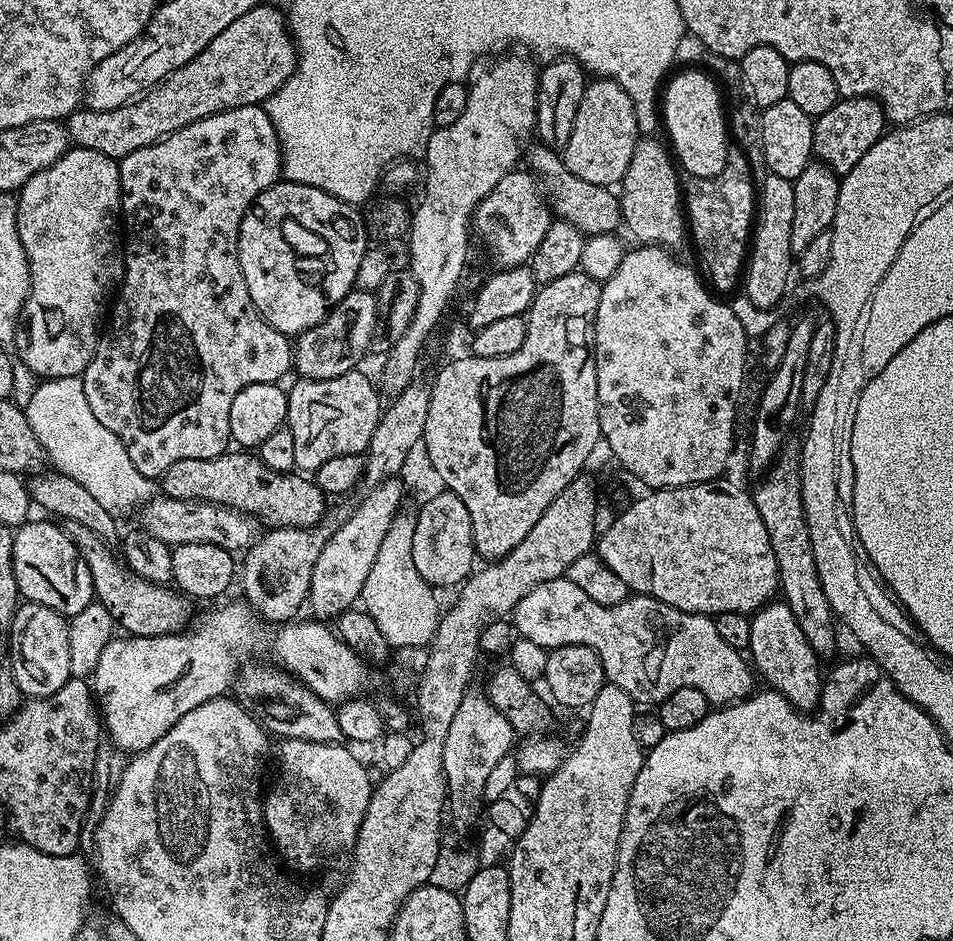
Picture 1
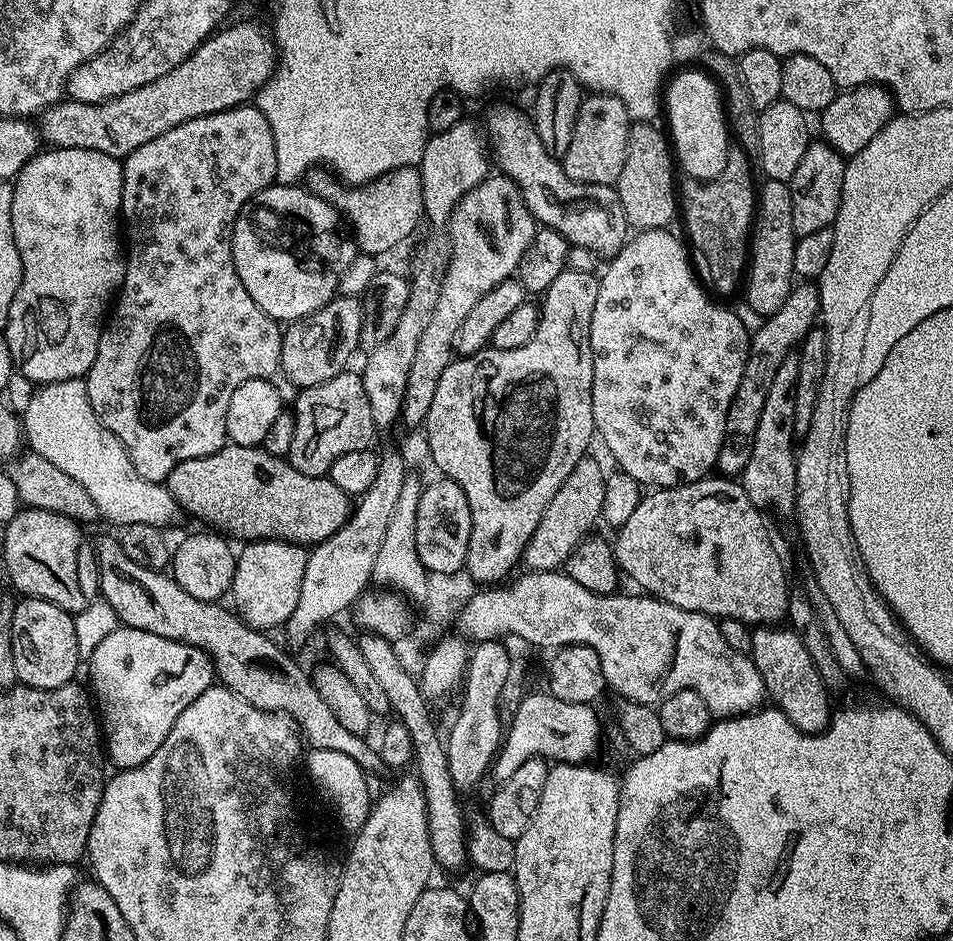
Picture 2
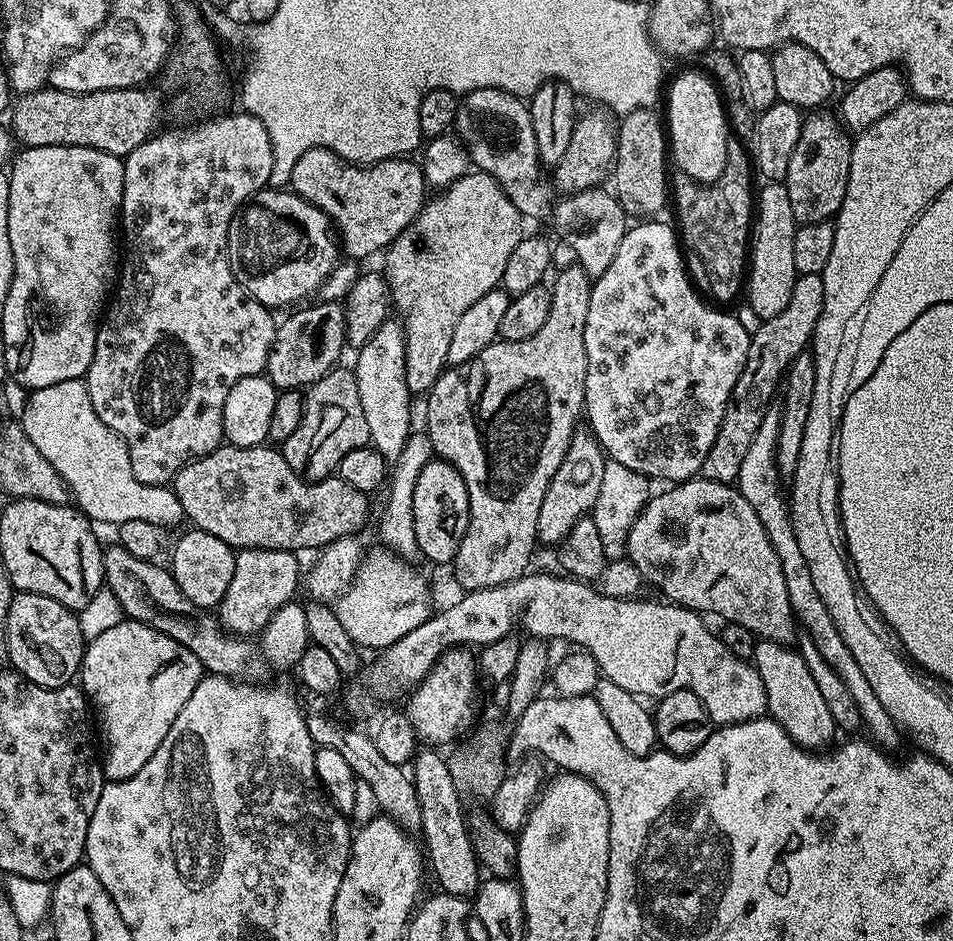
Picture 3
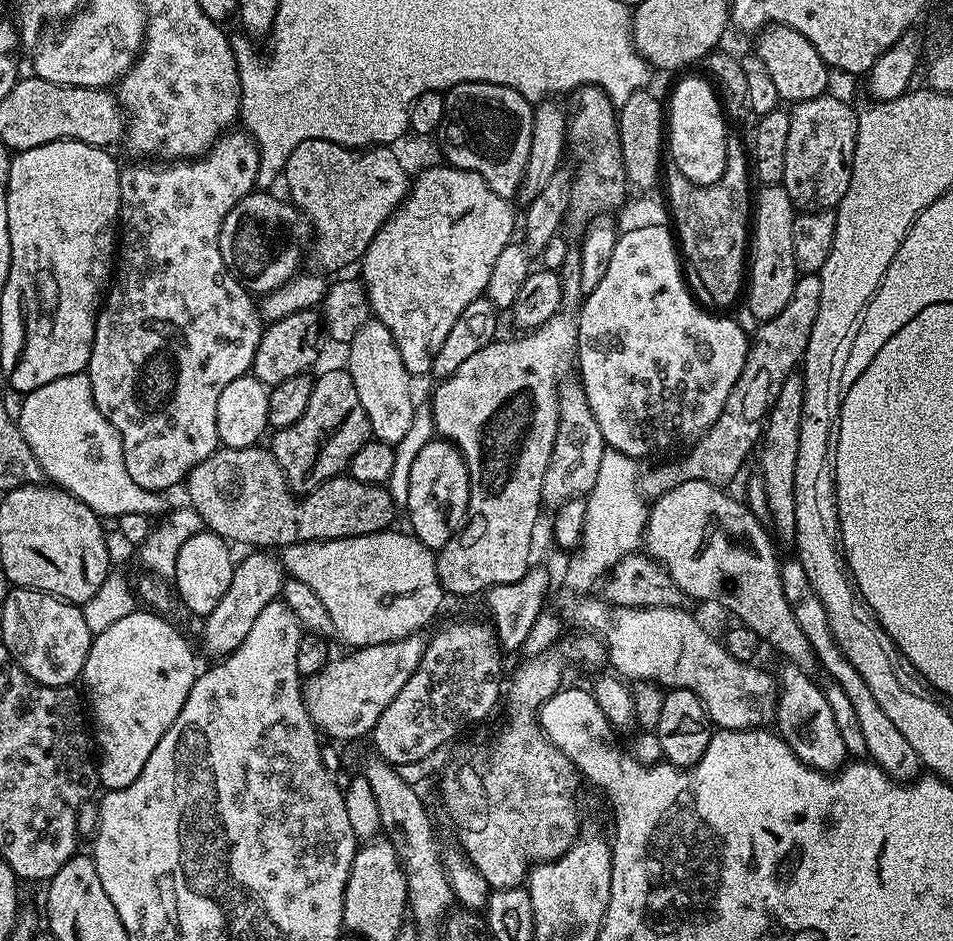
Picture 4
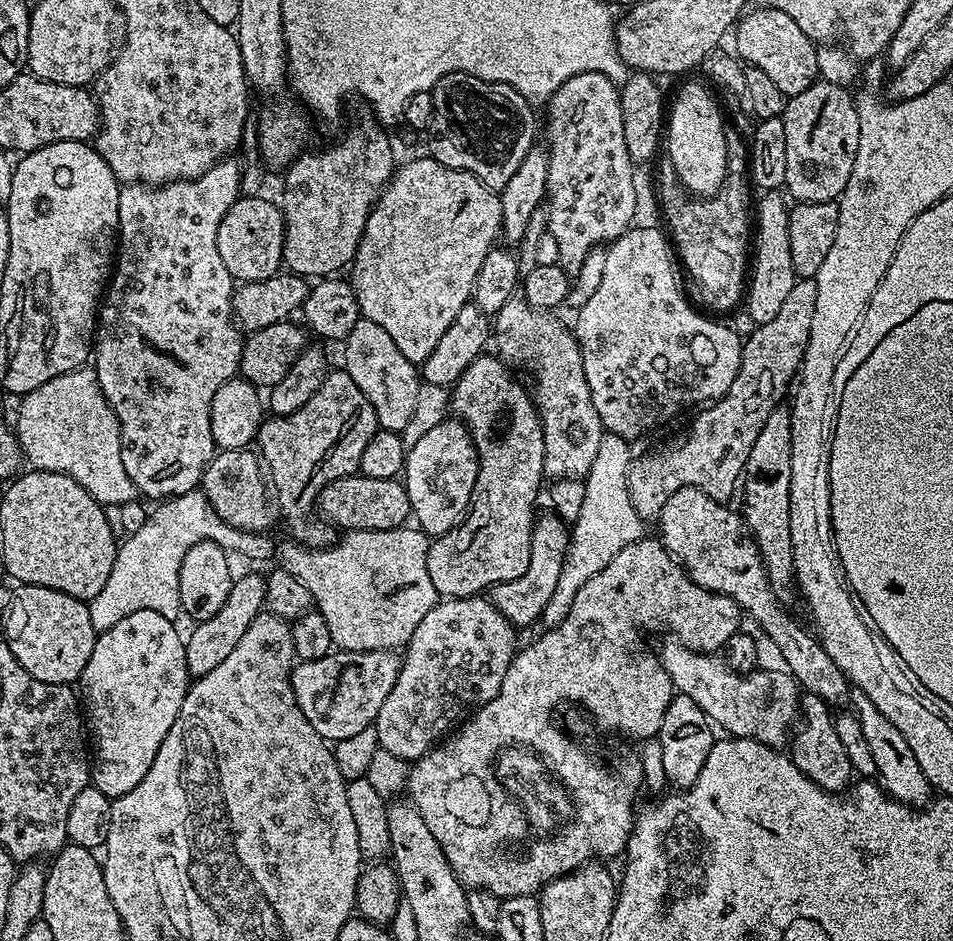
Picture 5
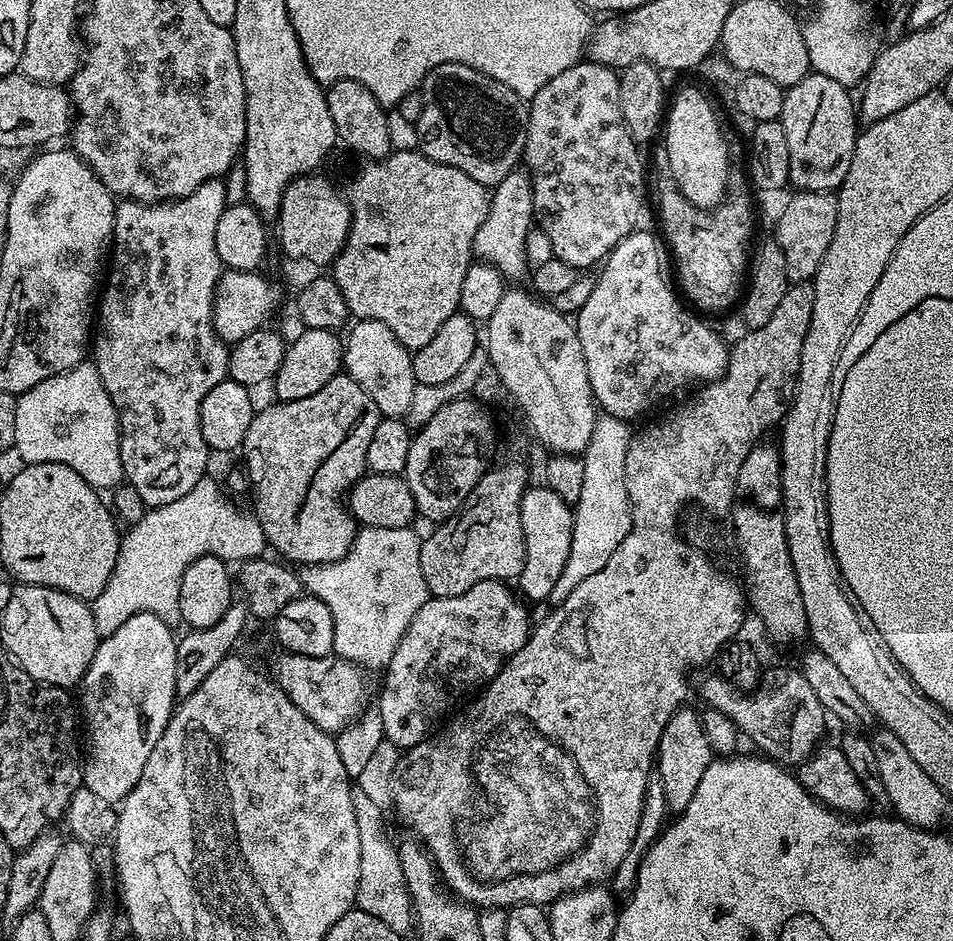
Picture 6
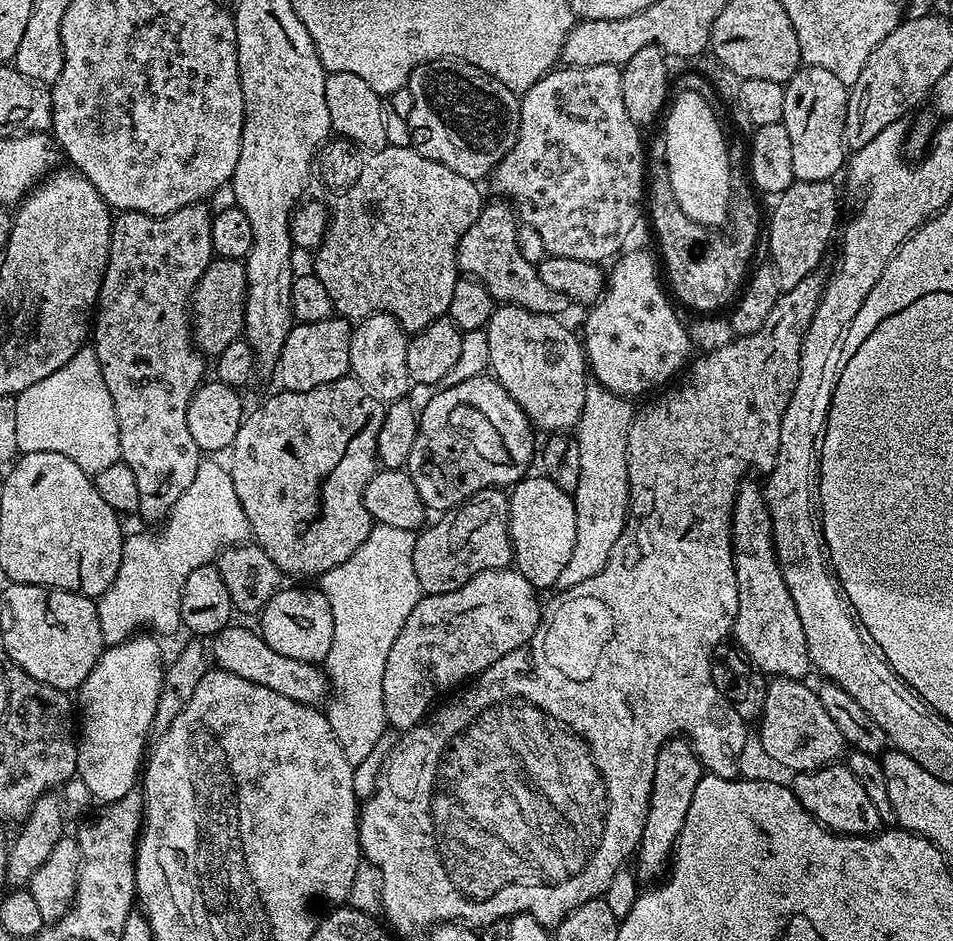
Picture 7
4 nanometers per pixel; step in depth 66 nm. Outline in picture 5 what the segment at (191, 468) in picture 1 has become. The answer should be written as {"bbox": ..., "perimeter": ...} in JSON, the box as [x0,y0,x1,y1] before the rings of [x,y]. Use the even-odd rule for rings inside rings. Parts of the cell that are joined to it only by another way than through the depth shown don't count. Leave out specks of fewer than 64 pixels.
{"bbox":[202,448,412,533],"perimeter":[[[225,448],[217,451],[204,472],[202,491],[210,506],[214,506],[218,518],[238,530],[264,532],[272,524],[274,508],[270,503],[270,488],[266,483],[261,457],[255,451],[248,448]],[[353,474],[338,478],[325,486],[320,492],[318,512],[332,525],[333,529],[349,533],[394,530],[405,527],[409,523],[412,507],[410,498],[399,479],[366,478],[359,474]]]}

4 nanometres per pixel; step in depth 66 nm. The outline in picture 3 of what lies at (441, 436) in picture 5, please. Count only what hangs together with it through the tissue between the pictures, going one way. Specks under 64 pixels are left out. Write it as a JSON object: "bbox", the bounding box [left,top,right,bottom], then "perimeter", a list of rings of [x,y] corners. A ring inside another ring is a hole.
{"bbox":[414,458,468,565],"perimeter":[[[434,458],[422,466],[418,482],[414,485],[414,538],[419,555],[429,560],[429,565],[451,565],[458,554],[458,546],[468,529],[468,487],[457,468],[443,458]]]}

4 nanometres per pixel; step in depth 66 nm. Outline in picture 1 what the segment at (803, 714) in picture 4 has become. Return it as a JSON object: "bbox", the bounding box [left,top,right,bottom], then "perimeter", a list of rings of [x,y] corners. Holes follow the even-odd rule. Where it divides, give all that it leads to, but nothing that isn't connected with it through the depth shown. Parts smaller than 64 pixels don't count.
{"bbox":[747,602,822,713],"perimeter":[[[783,602],[766,604],[754,613],[751,621],[747,646],[751,667],[758,673],[759,679],[761,676],[768,683],[765,685],[771,691],[782,694],[801,712],[811,713],[820,703],[822,661],[810,642],[806,642],[806,634],[802,634],[794,614],[790,614],[790,606]]]}

